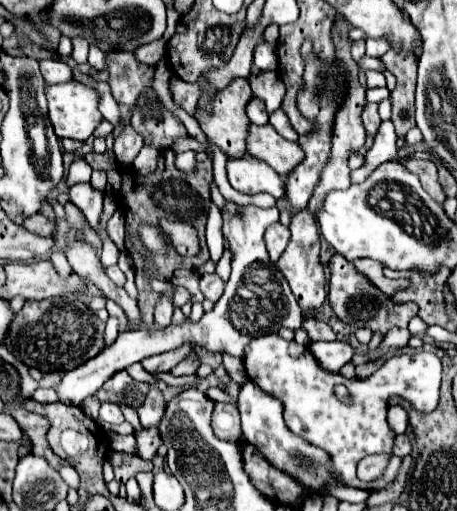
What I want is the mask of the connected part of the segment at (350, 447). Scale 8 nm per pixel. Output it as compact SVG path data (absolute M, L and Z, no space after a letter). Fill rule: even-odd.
M267 334L255 338L247 346L247 358L243 358L245 372L249 380L259 384L262 390L269 392L285 406L285 424L287 428L311 442L317 448L323 448L333 464L333 478L361 490L383 490L395 482L403 458L393 454L395 432L387 424L387 400L391 394L403 394L415 409L432 412L439 403L439 384L441 384L441 362L431 352L413 352L389 358L375 374L369 378L347 380L341 374L333 374L325 368L319 368L313 352L307 346L297 344L295 340L287 342L277 334ZM345 384L351 402L345 404L337 398L335 386ZM365 454L391 454L389 466L379 480L361 482L357 478L357 462Z

